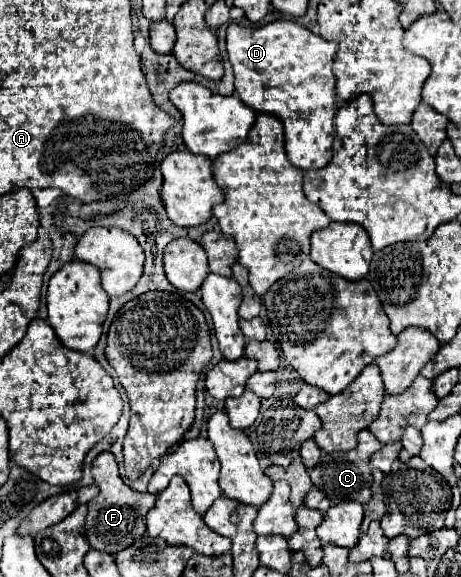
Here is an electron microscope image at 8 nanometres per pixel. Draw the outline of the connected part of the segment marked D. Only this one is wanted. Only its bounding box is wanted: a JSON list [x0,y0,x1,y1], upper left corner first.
[226,21,338,169]

